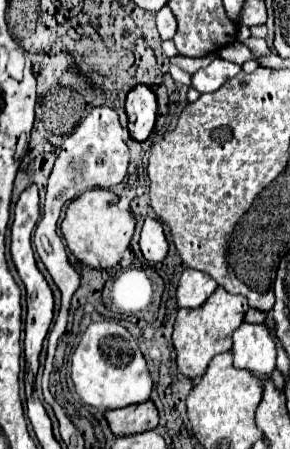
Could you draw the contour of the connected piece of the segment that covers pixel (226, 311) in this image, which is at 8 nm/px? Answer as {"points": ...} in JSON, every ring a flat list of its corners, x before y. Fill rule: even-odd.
{"points":[[221,286,207,298,207,302,195,310,181,308,175,318,173,326,173,348,175,348,175,362,177,370,187,378,201,378,207,370,207,364,213,356,231,350,231,334,243,324,243,316,249,310,245,298,229,294]]}

